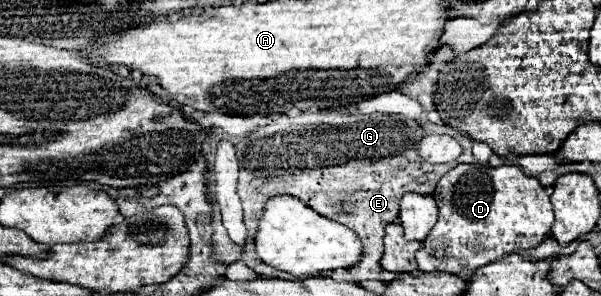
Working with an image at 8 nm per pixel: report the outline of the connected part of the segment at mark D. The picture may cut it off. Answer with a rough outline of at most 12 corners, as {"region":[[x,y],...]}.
{"region":[[459,164],[437,184],[421,272],[461,276],[539,246],[545,186]]}

